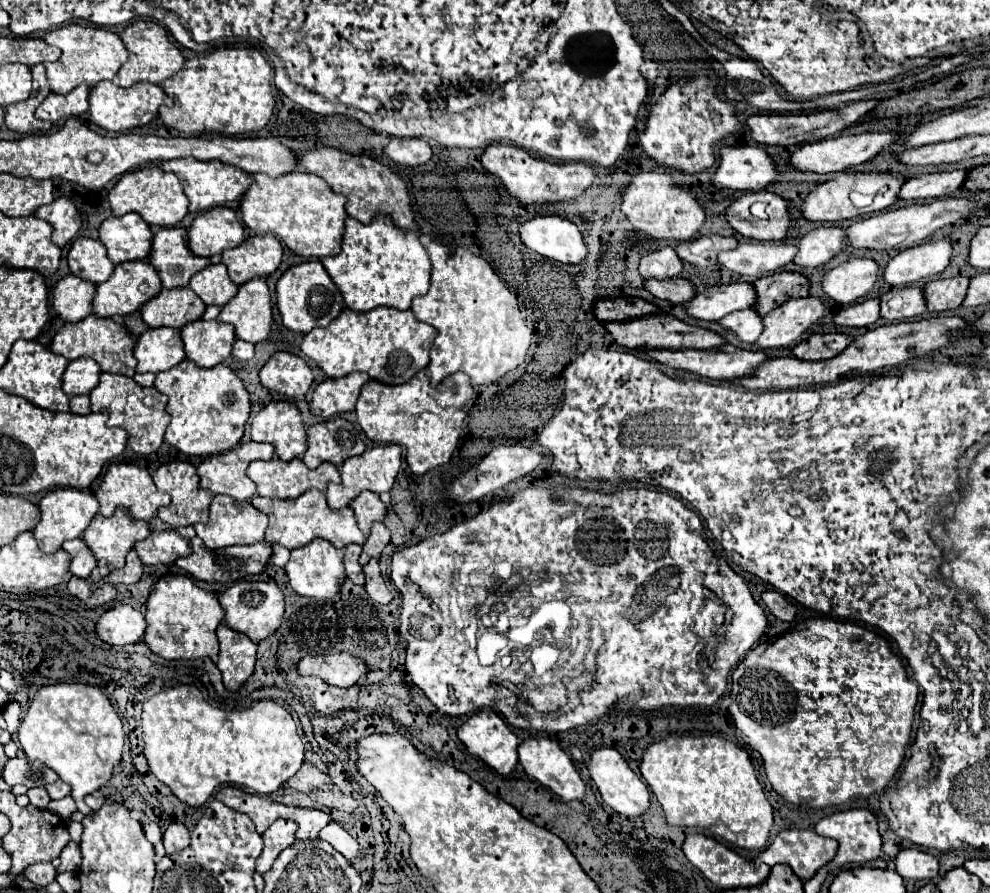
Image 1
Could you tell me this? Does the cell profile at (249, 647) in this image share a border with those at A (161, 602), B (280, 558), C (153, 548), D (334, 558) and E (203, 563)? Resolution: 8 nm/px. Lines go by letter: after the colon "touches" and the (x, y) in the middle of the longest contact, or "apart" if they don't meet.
A: touches (217, 640)
B: apart
C: apart
D: apart
E: apart

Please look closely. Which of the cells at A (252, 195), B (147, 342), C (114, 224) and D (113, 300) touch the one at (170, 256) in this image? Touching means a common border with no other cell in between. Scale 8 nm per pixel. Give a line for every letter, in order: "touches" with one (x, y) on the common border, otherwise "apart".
A: apart
B: apart
C: touches (151, 247)
D: touches (157, 272)

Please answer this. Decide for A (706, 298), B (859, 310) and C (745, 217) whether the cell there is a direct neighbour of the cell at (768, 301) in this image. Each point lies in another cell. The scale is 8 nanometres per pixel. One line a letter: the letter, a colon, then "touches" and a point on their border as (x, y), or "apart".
A: touches (755, 294)
B: apart
C: apart

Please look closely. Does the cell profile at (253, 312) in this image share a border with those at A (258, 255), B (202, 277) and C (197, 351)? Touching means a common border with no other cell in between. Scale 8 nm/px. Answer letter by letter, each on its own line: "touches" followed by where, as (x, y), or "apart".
A: touches (251, 279)
B: touches (231, 299)
C: touches (228, 323)

